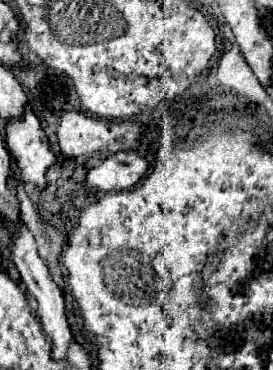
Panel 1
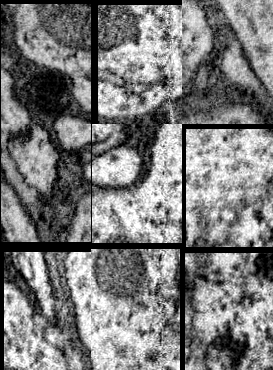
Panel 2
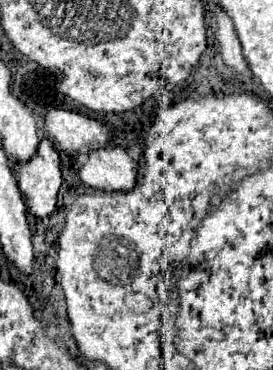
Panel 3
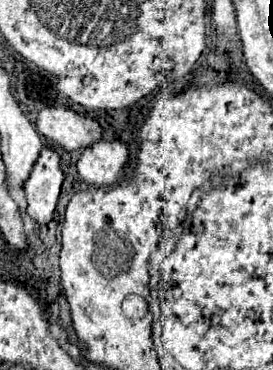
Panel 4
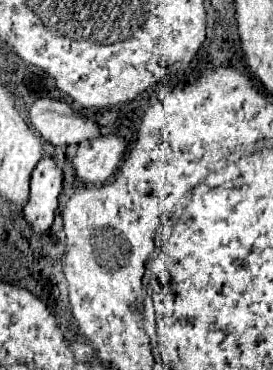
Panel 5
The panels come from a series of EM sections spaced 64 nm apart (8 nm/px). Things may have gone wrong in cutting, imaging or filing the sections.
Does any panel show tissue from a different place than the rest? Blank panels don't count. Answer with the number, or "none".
none

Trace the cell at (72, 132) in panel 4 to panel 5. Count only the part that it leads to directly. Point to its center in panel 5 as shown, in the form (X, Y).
(57, 124)

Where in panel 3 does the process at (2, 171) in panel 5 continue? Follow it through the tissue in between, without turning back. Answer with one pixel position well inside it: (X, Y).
(14, 120)

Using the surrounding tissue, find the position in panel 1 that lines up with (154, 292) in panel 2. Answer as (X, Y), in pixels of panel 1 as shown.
(156, 290)

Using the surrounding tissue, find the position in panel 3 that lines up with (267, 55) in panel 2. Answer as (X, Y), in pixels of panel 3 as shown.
(266, 55)

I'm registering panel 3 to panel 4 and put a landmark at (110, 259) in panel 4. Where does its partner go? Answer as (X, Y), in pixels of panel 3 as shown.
(109, 258)

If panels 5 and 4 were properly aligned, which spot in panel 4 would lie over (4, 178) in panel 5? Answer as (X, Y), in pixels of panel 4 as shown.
(5, 178)

